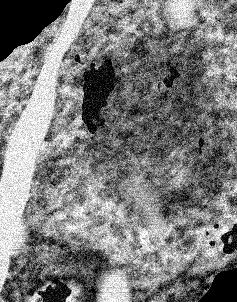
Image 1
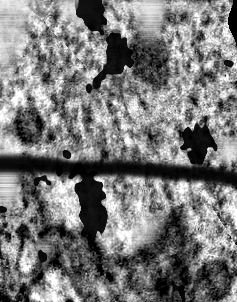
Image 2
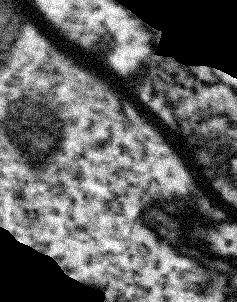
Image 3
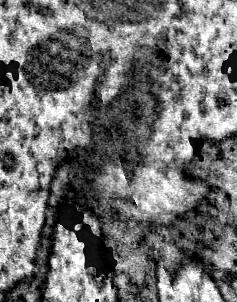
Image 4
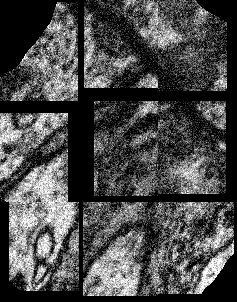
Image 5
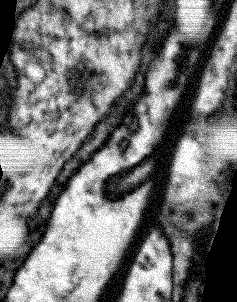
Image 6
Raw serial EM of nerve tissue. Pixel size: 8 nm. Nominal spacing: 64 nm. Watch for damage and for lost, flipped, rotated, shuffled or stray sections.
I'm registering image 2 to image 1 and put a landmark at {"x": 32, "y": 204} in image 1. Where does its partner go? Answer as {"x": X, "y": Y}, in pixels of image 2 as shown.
{"x": 152, "y": 261}

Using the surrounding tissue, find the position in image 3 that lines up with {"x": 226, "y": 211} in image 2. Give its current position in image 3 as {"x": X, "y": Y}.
{"x": 146, "y": 299}

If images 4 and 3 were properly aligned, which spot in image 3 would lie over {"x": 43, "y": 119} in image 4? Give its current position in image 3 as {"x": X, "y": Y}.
{"x": 85, "y": 179}

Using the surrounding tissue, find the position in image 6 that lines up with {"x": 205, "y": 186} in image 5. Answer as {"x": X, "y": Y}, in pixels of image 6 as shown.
{"x": 211, "y": 171}

